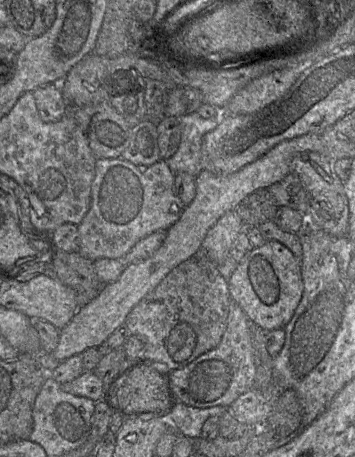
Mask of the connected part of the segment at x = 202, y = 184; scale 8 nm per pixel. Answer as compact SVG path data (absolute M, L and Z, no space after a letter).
M308 133L281 141L254 162L240 170L221 175L202 170L196 177L196 195L180 218L167 230L161 246L148 258L125 266L119 278L104 284L98 295L79 308L69 323L60 329L59 342L51 352L58 361L82 354L92 347L101 347L115 329L125 324L127 315L133 307L177 265L193 257L214 224L228 211L235 208L250 194L259 189L268 189L292 173L292 158L301 152L322 152L321 133Z

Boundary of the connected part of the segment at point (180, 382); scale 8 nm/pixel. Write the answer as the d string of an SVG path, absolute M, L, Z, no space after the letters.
M236 302L229 309L227 327L220 344L200 355L181 369L163 374L173 404L183 403L196 408L230 405L254 387L256 366L250 336L250 319Z

